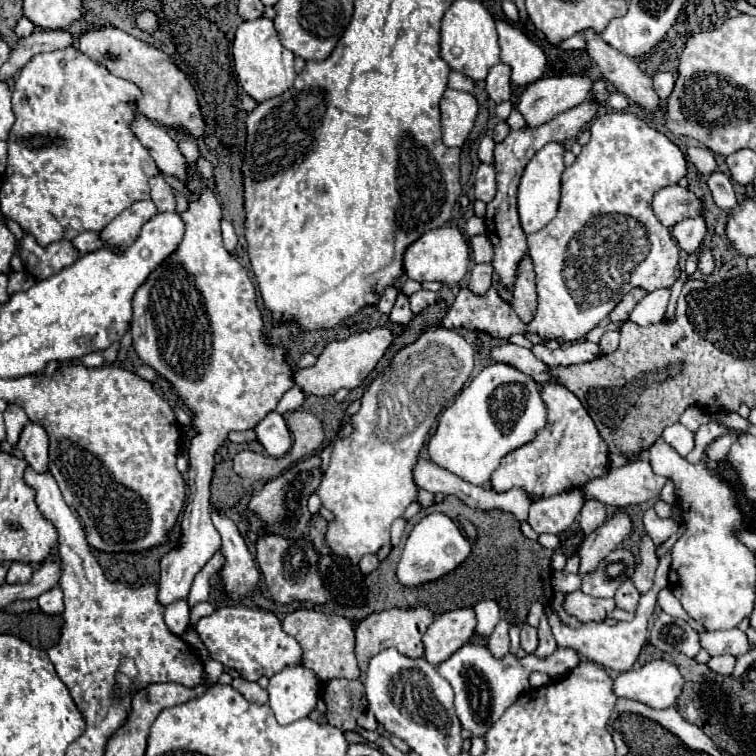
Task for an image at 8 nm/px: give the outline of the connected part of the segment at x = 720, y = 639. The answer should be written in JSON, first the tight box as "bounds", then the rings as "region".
{"bounds":[701,628,755,656],"region":[[[739,628],[731,630],[719,630],[719,632],[703,632],[701,634],[701,644],[711,656],[721,656],[721,654],[731,654],[731,656],[741,656],[753,650],[755,646],[749,642],[747,634],[741,632]]]}

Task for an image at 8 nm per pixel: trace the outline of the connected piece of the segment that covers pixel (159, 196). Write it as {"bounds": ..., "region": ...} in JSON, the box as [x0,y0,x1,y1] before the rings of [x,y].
{"bounds":[149,176,175,212],"region":[[[153,176],[149,180],[149,188],[151,188],[151,200],[159,212],[175,212],[175,198],[171,186],[161,176]]]}

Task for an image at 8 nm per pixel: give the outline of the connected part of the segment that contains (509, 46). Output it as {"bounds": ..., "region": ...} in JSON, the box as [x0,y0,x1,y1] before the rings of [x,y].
{"bounds":[497,20,547,86],"region":[[[497,20],[497,36],[501,48],[501,62],[511,66],[511,82],[527,86],[539,80],[545,72],[547,58],[543,50],[533,44],[521,30]]]}

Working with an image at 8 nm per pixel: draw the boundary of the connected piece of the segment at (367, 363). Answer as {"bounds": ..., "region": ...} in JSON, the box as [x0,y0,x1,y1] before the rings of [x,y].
{"bounds":[293,328,393,396],"region":[[[375,328],[371,332],[359,332],[345,340],[331,342],[319,356],[317,364],[311,368],[305,368],[305,370],[295,370],[293,380],[305,394],[315,394],[315,396],[333,396],[341,388],[353,390],[377,366],[377,362],[383,358],[385,350],[389,348],[391,340],[393,340],[393,336],[387,328]]]}

